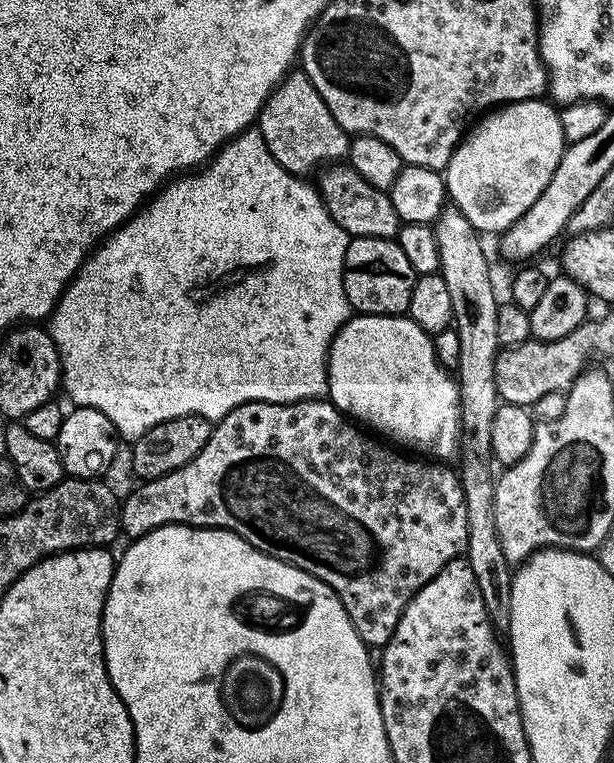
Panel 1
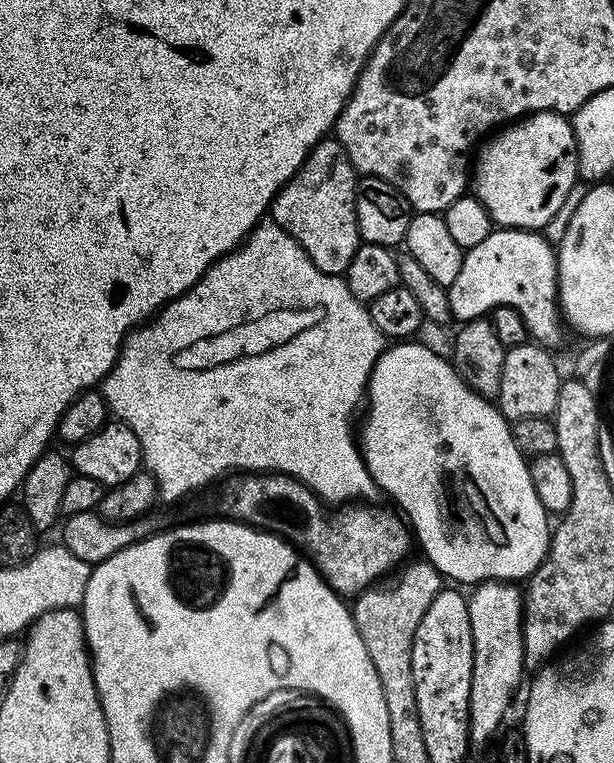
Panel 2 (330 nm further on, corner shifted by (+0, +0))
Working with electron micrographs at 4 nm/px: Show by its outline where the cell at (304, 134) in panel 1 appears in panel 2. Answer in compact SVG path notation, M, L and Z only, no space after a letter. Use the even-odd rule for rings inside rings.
M325 138L312 147L306 162L302 162L302 166L280 187L279 194L272 200L271 219L278 226L282 226L282 230L286 230L286 234L290 234L296 239L298 246L302 246L302 250L306 250L310 262L314 262L314 266L318 266L318 270L331 276L347 273L350 262L362 243L356 221L357 179L356 167L350 162L340 141L335 138Z

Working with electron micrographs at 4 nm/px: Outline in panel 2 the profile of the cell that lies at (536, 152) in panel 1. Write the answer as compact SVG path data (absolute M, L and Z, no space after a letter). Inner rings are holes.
M534 112L501 127L488 142L480 157L474 160L474 195L480 199L482 206L486 206L493 225L500 228L543 229L544 224L558 213L571 188L578 183L576 139L569 117L559 112Z

